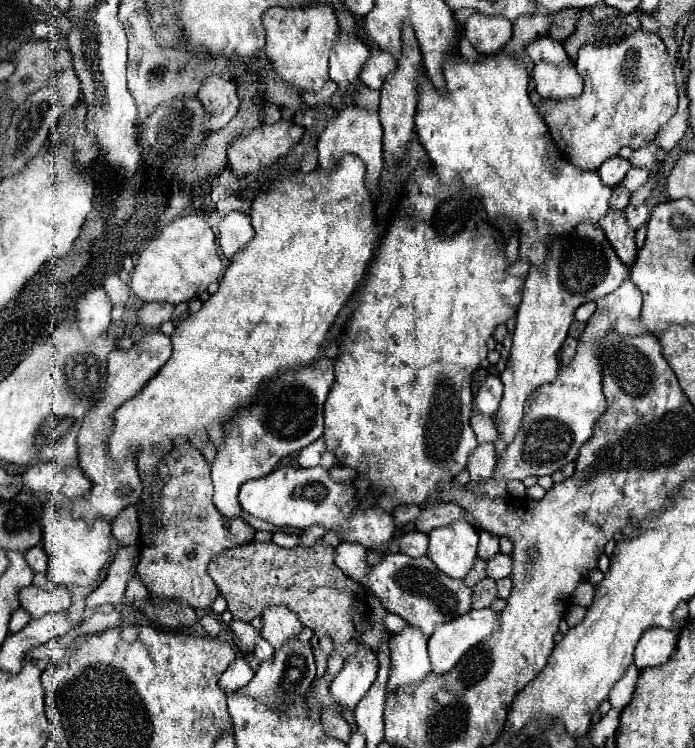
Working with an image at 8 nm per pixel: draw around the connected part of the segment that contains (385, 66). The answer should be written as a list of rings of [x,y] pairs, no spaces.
[[[371,48],[369,60],[365,62],[365,68],[361,70],[361,82],[373,90],[379,90],[387,78],[395,70],[395,56],[381,48]]]

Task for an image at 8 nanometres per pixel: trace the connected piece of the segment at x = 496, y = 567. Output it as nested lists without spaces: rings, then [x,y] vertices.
[[[497,554],[493,560],[487,562],[487,578],[493,578],[493,580],[501,580],[505,576],[511,574],[511,556],[505,556],[505,554]]]

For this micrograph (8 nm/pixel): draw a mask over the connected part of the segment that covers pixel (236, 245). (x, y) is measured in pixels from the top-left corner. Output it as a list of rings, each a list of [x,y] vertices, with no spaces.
[[[231,212],[219,222],[219,246],[227,258],[239,252],[253,238],[251,218],[243,212]]]

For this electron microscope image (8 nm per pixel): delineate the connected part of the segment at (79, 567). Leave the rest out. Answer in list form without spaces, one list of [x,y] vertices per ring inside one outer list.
[[[69,506],[61,508],[47,508],[43,520],[45,528],[45,550],[49,558],[49,580],[55,584],[77,584],[77,586],[89,586],[95,582],[109,558],[109,538],[111,538],[111,526],[103,520],[97,520],[93,528],[89,528],[83,520],[73,520]]]

